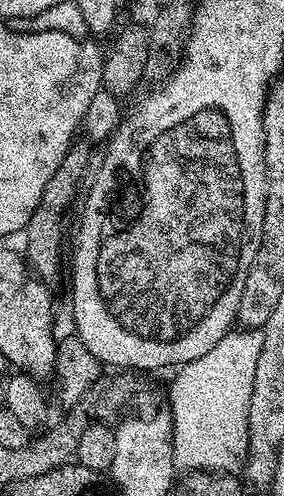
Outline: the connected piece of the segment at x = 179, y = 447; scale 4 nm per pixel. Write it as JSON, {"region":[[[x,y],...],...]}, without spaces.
{"region":[[[242,327],[237,331],[227,333],[212,351],[175,372],[168,408],[174,424],[174,463],[179,470],[226,475],[243,464],[250,448],[248,411],[264,335],[262,329]]]}

